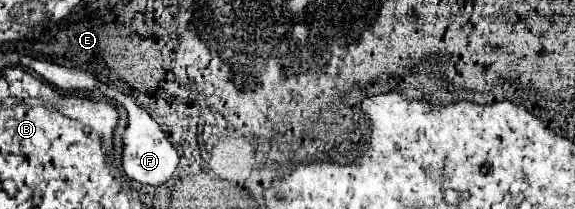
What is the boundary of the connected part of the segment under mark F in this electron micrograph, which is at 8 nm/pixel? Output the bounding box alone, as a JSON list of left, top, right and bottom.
[122,96,178,186]

